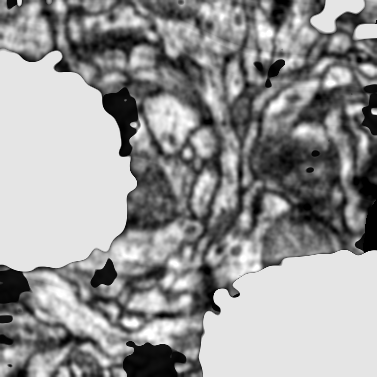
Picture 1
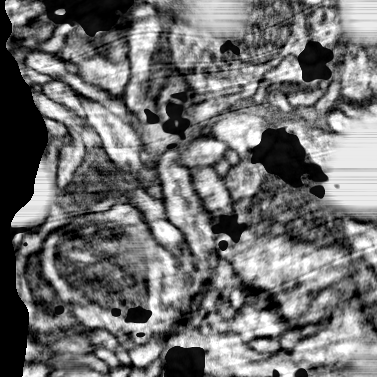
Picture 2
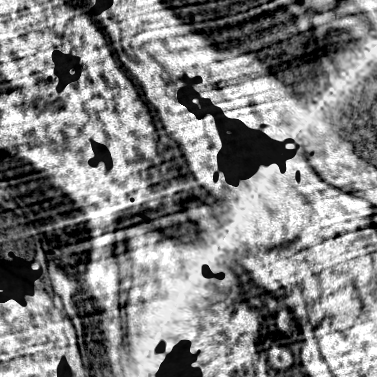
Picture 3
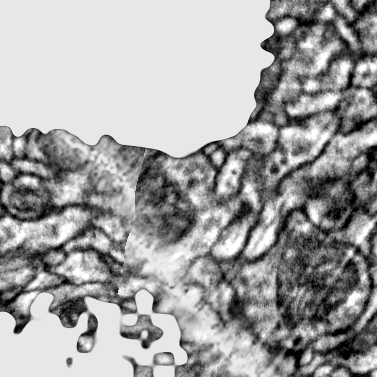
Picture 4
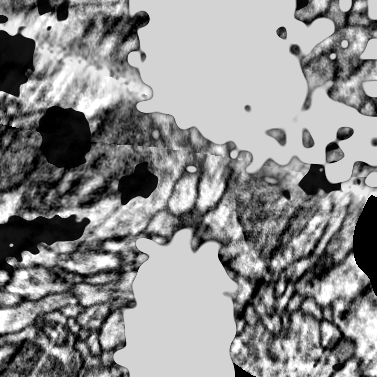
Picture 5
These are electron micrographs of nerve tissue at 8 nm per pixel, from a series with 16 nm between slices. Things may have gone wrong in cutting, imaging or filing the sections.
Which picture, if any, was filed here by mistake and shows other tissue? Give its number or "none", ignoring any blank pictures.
3

